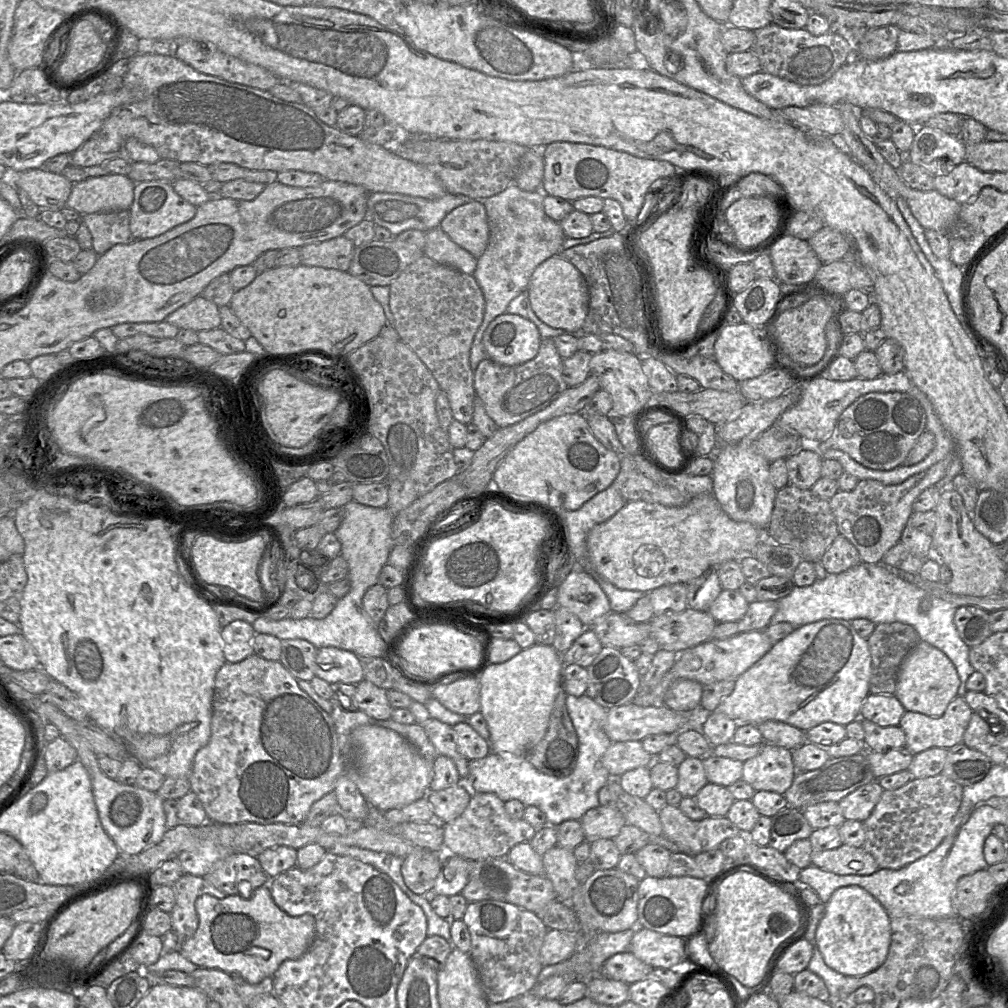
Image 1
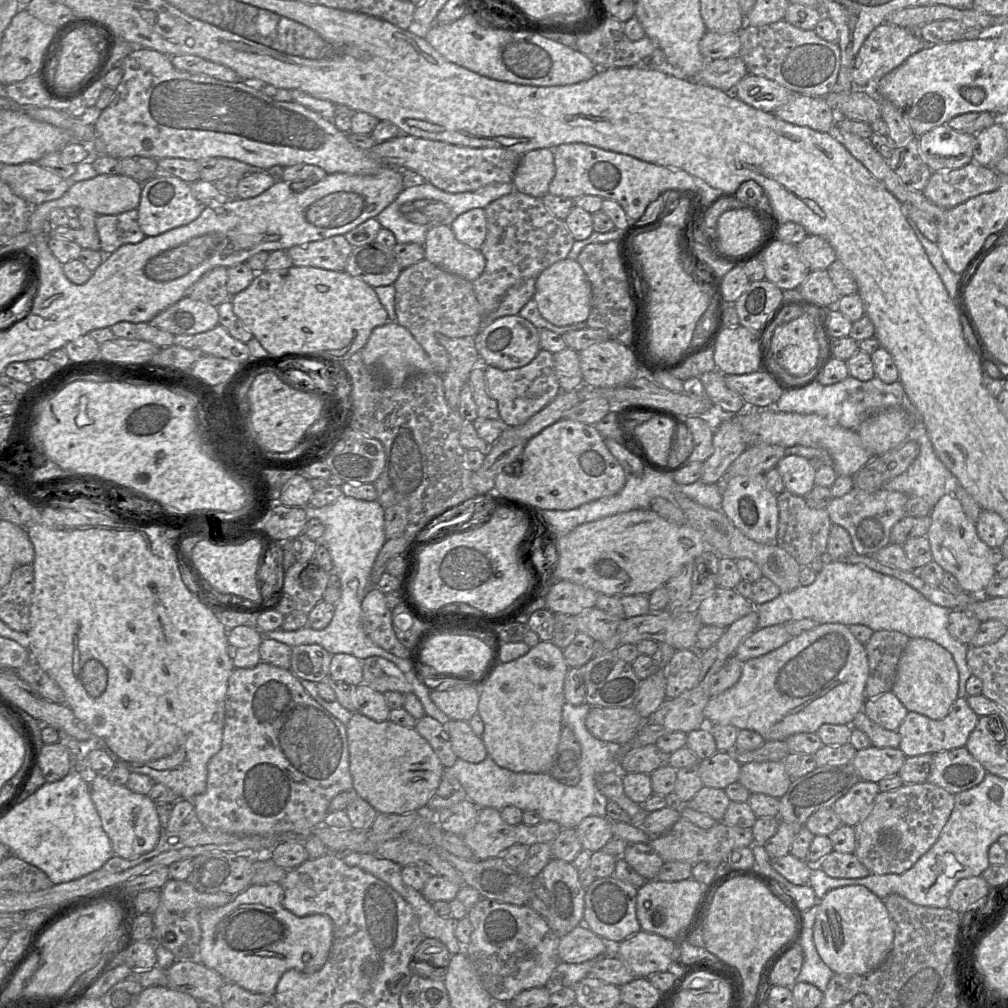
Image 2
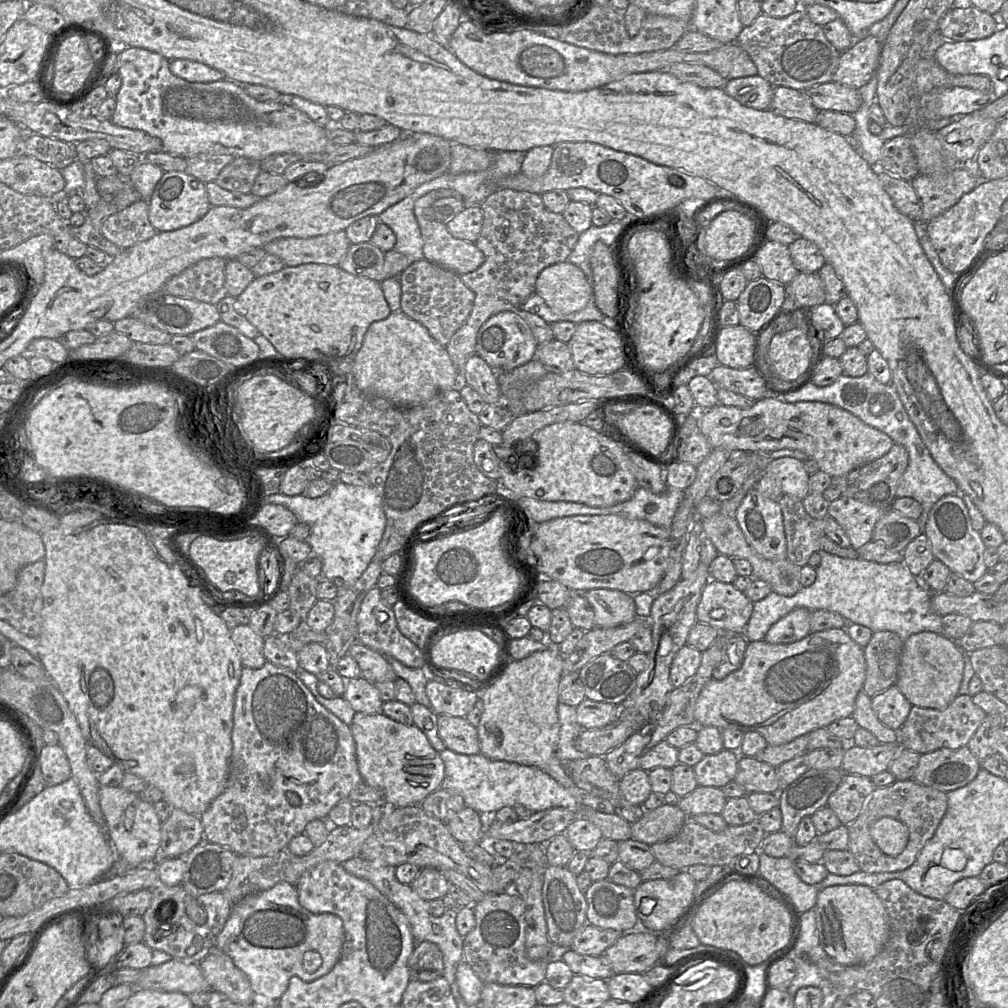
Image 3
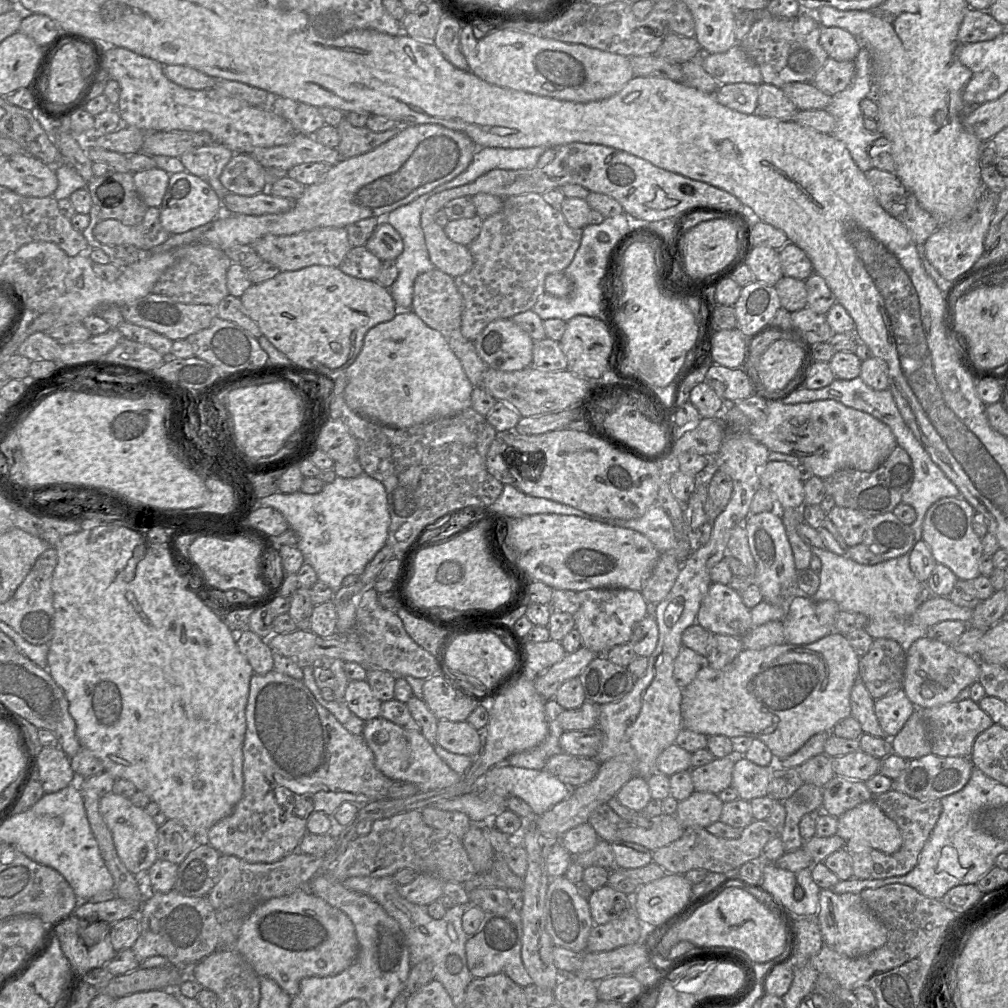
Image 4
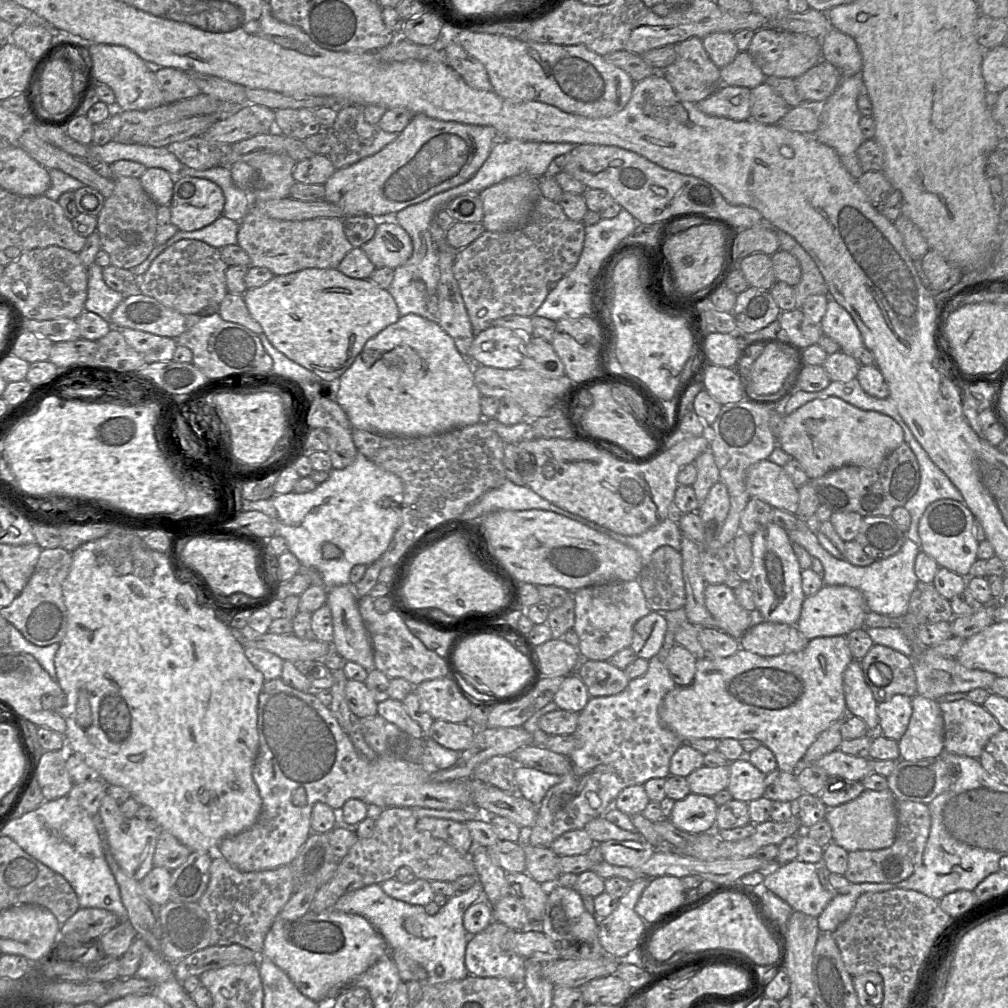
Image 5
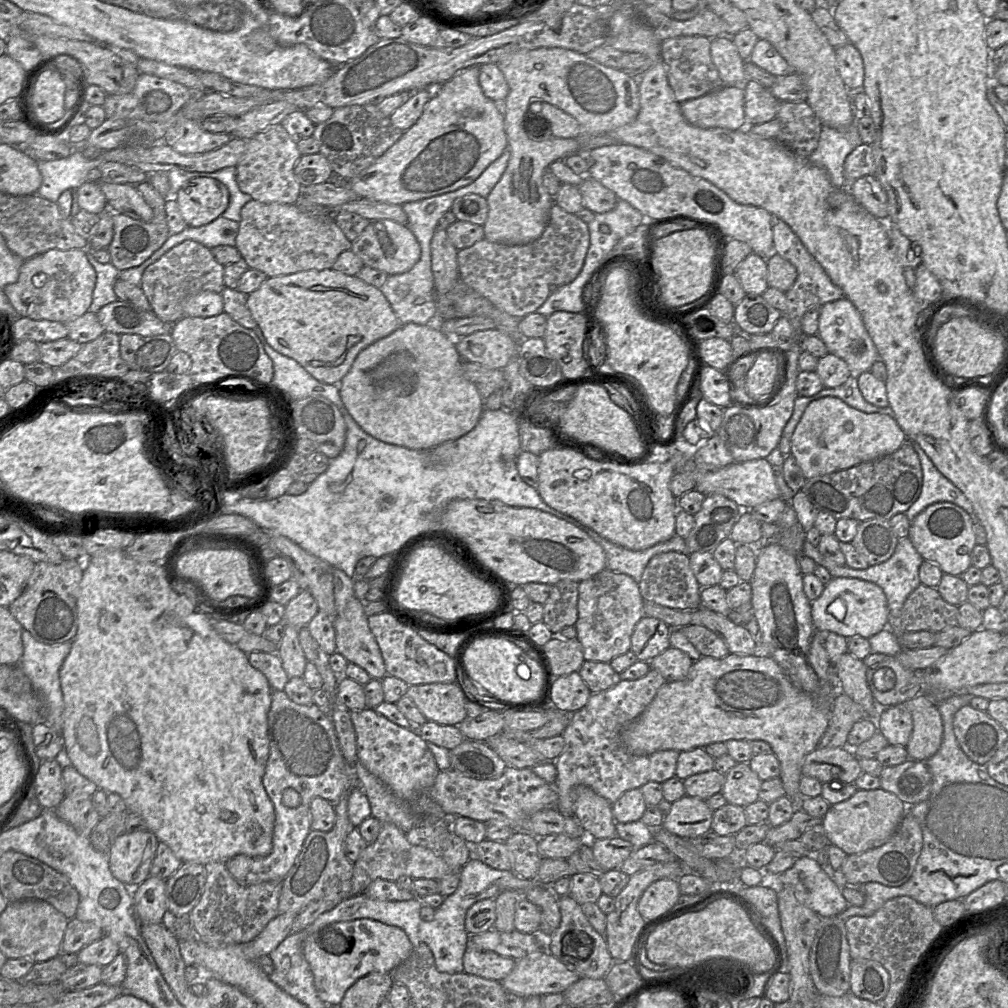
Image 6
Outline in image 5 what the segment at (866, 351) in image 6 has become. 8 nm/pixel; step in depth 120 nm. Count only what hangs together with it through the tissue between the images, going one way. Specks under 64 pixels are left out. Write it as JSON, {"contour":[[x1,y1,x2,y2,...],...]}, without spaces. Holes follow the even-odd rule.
{"contour":[[830,299,820,322,823,335,833,339,841,351,855,356,864,348,861,334,851,315,835,300]]}

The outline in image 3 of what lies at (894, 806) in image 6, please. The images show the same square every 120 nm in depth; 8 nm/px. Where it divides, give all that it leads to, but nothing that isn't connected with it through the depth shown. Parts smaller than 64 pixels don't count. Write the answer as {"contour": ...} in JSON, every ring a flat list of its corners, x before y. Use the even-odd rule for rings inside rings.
{"contour":[[884,817,872,825,870,835,885,855,896,857,905,849,909,832,906,825,899,820]]}

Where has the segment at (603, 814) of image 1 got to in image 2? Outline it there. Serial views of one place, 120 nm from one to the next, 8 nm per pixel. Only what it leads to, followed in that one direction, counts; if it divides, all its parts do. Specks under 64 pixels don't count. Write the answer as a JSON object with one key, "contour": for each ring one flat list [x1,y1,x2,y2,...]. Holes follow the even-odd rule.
{"contour":[[589,816,575,828,582,848,590,851,602,850,613,838,611,822,606,816]]}

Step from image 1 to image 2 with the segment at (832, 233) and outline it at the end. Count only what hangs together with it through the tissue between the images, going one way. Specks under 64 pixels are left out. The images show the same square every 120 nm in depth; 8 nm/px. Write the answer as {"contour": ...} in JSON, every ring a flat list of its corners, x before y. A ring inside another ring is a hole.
{"contour":[[807,235,796,247,810,271,826,270,836,260,831,245,816,235]]}

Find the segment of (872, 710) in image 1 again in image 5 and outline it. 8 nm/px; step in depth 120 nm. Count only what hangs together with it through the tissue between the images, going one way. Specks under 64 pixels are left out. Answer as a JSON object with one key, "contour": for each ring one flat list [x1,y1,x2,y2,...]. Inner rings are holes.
{"contour":[[897,694,889,701,878,703,877,712,879,716,879,728,877,732,871,733,880,733,884,737,898,742,906,732,912,715,911,698,905,695]]}

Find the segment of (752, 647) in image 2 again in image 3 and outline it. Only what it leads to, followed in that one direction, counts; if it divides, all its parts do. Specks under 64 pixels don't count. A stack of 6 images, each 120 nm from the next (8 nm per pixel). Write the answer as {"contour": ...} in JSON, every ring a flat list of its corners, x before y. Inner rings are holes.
{"contour":[[797,608,774,623,764,641,771,644,788,644,799,641,810,633,811,611]]}

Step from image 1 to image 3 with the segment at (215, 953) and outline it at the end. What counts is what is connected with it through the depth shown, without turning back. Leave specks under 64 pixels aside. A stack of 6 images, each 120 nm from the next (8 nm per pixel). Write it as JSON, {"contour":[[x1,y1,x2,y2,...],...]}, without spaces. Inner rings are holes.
{"contour":[[280,882,233,905,217,937,216,951,228,955,245,973,260,1001,276,1003,287,990,292,976,312,982,328,974,340,959,344,940,340,917,308,911,299,903,296,886]]}

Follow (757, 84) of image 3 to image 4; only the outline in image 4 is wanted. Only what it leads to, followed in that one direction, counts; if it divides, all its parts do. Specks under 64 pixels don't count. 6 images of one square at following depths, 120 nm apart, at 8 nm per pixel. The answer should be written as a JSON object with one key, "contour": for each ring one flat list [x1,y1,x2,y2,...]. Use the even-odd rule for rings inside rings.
{"contour":[[735,83,719,85,714,98,721,105,743,114,755,114,758,105,758,85]]}

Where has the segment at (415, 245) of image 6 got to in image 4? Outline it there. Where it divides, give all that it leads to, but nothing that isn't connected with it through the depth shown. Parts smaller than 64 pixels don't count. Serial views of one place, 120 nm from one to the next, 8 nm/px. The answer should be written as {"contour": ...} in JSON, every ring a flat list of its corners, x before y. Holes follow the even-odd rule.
{"contour":[[384,219,364,244,381,261,395,260,403,251,403,240,398,231]]}

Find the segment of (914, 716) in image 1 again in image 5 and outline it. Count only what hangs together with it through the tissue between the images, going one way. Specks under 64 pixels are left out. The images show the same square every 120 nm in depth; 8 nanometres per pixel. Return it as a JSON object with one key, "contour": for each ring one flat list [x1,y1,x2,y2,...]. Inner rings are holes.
{"contour":[[968,699,938,703,944,728,944,750,978,759,989,739,1002,727,982,706]]}

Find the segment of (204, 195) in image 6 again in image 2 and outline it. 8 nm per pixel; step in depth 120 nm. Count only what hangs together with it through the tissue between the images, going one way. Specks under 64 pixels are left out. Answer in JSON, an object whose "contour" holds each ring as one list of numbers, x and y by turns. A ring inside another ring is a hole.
{"contour":[[158,172,142,184,140,202,137,207,138,224,146,237,157,236,195,220,204,207,194,197,191,183,173,175,161,175]]}

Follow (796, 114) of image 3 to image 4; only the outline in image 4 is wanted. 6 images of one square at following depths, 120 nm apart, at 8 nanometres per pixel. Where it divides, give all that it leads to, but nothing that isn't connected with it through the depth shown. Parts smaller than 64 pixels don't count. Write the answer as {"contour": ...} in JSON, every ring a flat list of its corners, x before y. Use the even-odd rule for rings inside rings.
{"contour":[[762,83,758,87,758,105,755,114,782,121,794,121,797,107,789,100,781,88]]}

